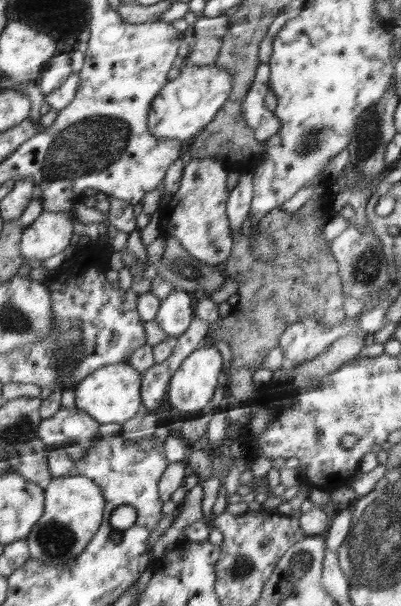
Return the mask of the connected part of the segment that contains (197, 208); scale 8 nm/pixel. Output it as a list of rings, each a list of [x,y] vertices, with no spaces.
[[[192,158],[185,163],[180,188],[172,198],[168,198],[165,206],[159,210],[156,225],[161,236],[174,237],[180,245],[195,258],[214,267],[222,267],[232,251],[232,232],[227,218],[227,201],[230,193],[227,191],[225,165],[216,158]]]

